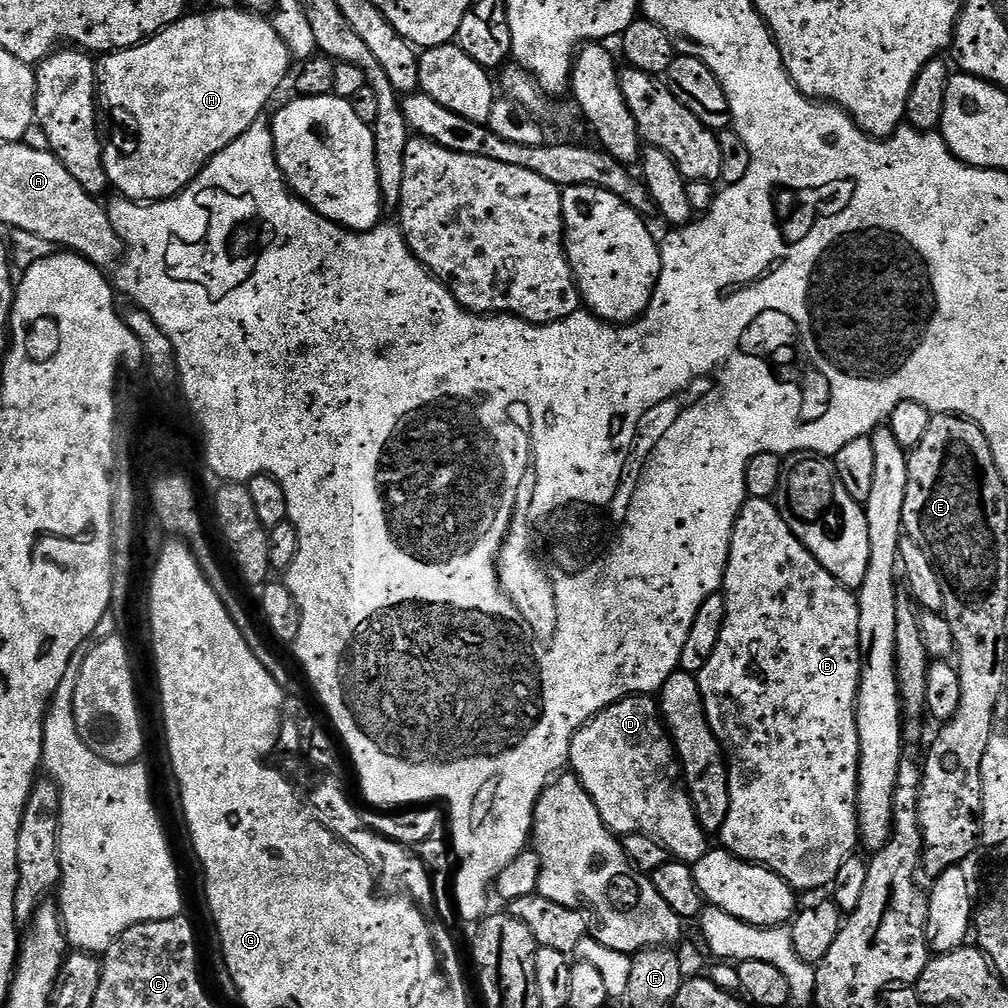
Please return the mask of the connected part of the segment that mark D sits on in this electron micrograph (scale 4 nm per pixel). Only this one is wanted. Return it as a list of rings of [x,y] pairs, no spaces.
[[[651,695],[622,698],[576,731],[568,759],[571,771],[579,778],[590,798],[594,798],[594,806],[598,806],[598,814],[602,814],[602,822],[606,822],[611,832],[621,838],[637,834],[652,836],[667,850],[673,861],[691,866],[710,851],[710,836],[700,823],[696,808],[688,796],[688,789],[682,783],[682,769],[676,758],[676,748],[660,719],[657,701]]]

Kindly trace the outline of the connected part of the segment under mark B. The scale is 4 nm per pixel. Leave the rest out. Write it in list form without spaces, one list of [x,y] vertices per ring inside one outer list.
[[[749,498],[744,501],[742,510],[734,522],[732,541],[730,542],[730,554],[728,555],[728,565],[724,571],[722,595],[726,602],[726,618],[722,626],[722,634],[718,638],[718,646],[714,646],[714,654],[710,654],[710,662],[706,662],[706,666],[702,666],[702,670],[698,674],[700,693],[702,694],[702,702],[706,710],[706,718],[710,722],[710,730],[714,730],[714,734],[718,738],[720,747],[723,748],[728,762],[728,793],[730,794],[730,806],[726,814],[726,822],[718,833],[718,839],[724,843],[721,844],[723,851],[732,852],[738,858],[748,860],[751,864],[763,864],[765,868],[781,876],[791,888],[796,889],[797,893],[804,894],[804,892],[812,892],[815,888],[827,889],[838,874],[838,866],[842,866],[842,862],[846,862],[846,858],[853,855],[860,844],[860,813],[856,811],[856,803],[858,802],[858,766],[860,765],[860,742],[858,718],[856,717],[856,699],[858,698],[858,686],[860,685],[860,662],[862,657],[860,655],[860,639],[858,638],[858,602],[856,601],[856,592],[837,582],[834,578],[834,574],[830,574],[830,570],[826,570],[826,566],[822,566],[822,562],[818,562],[818,558],[814,558],[814,554],[810,554],[810,550],[806,550],[806,546],[802,546],[802,542],[793,534],[790,530],[790,526],[786,526],[782,514],[778,511],[772,500],[753,500]]]

